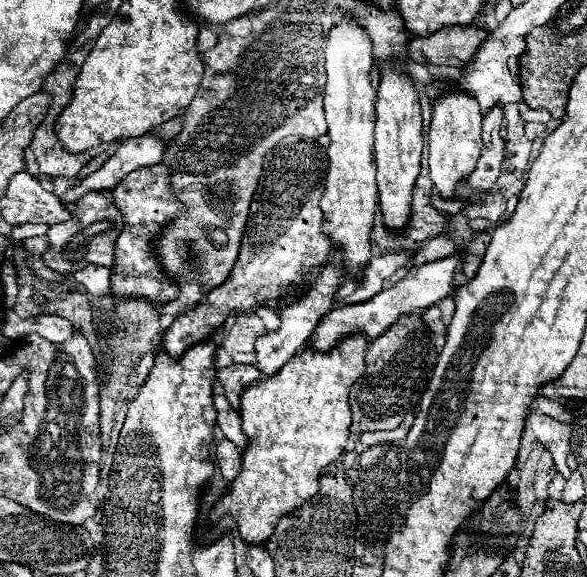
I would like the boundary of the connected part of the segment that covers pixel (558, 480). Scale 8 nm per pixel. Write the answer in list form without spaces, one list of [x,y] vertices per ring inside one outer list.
[[[556,475],[548,487],[548,493],[550,493],[550,499],[558,499],[562,501],[562,491],[564,491],[564,477],[562,475]]]

